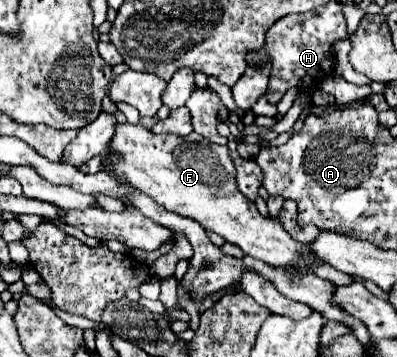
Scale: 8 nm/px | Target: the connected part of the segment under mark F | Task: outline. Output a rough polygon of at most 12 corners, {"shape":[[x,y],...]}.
{"shape":[[116,123],[110,175],[290,275],[324,263],[240,197],[226,145]]}

